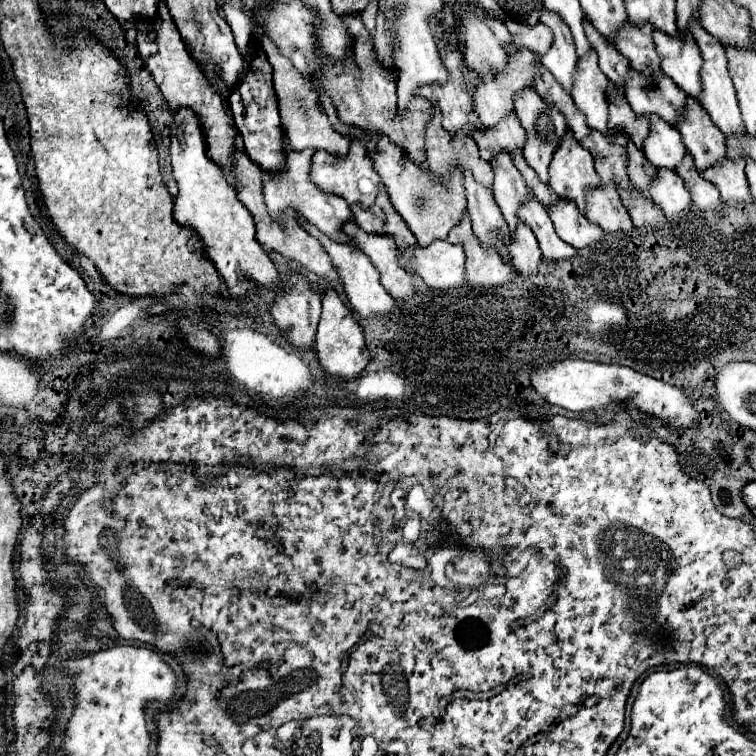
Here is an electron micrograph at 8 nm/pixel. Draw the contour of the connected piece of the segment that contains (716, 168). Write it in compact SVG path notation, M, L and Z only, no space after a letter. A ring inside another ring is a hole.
M726 159L724 163L716 163L706 171L702 171L702 177L708 179L720 191L722 201L746 203L746 201L752 201L752 195L748 189L744 165L746 165L744 159L736 159L736 161Z

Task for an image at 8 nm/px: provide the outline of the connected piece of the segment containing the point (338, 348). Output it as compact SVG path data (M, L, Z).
M326 291L322 297L322 315L320 315L318 333L316 333L316 353L318 353L320 367L326 375L336 379L346 379L346 381L356 379L370 361L368 349L364 343L364 333L360 325L354 321L350 309L340 301L336 291Z

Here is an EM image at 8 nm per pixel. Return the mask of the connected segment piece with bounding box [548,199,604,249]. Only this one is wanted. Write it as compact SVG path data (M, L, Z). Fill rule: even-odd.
M560 199L558 205L550 207L548 215L554 221L558 237L568 245L572 245L574 249L592 247L600 243L600 239L604 237L600 227L592 225L584 215L580 215L576 211L576 205L572 205L570 201Z

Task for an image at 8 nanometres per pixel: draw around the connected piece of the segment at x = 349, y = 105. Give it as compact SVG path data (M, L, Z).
M348 15L342 19L354 37L352 51L348 53L348 59L344 63L326 63L320 71L322 85L336 105L340 121L352 127L360 127L362 131L368 131L374 135L388 135L390 143L396 143L408 155L408 159L412 159L422 171L428 171L428 161L424 151L424 133L432 119L432 113L430 113L432 105L428 105L426 99L422 97L414 97L406 113L400 117L396 107L396 75L388 69L382 69L376 63L376 57L372 51L372 37L362 25L360 17Z

